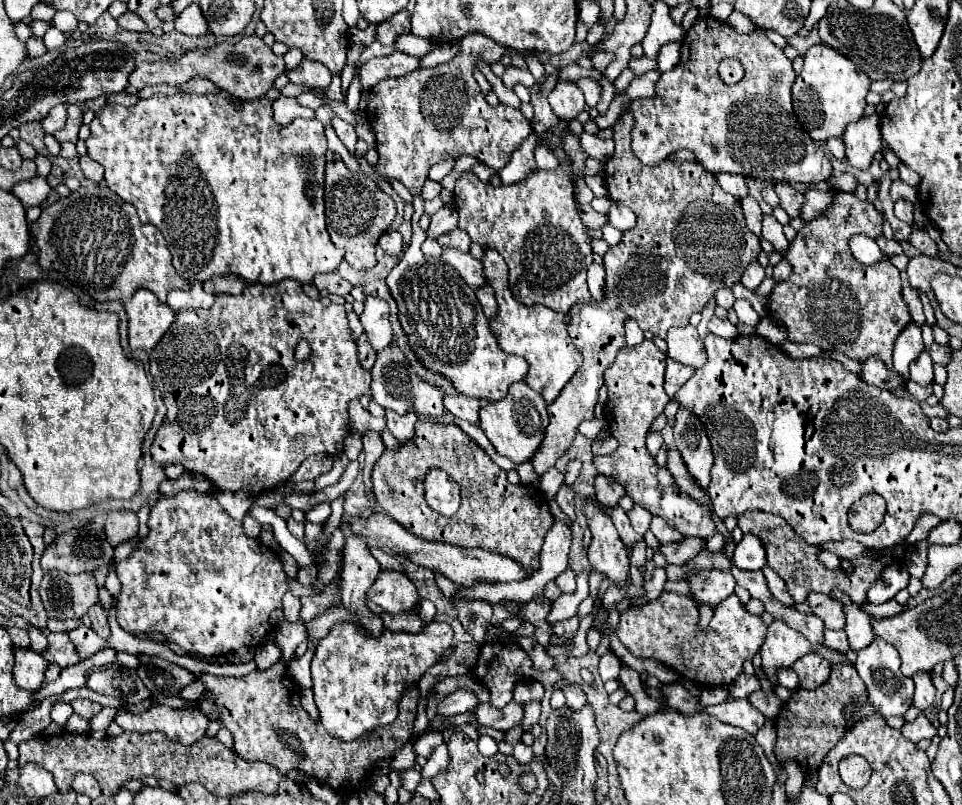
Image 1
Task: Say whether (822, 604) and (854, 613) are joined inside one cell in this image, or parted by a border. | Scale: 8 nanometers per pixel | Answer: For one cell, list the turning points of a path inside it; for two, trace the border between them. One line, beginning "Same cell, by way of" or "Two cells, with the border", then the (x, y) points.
Two cells, with the border (830, 594), (834, 599), (837, 599), (843, 605), (846, 618), (844, 630)

